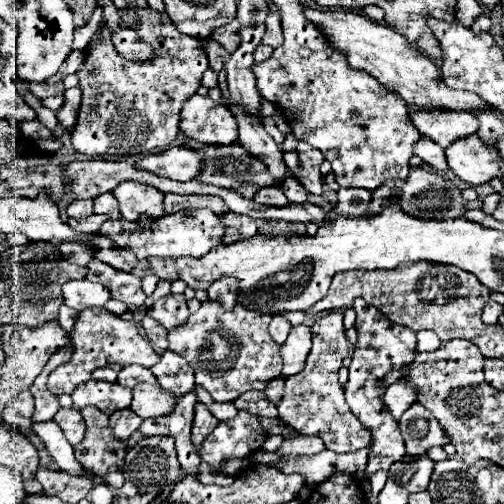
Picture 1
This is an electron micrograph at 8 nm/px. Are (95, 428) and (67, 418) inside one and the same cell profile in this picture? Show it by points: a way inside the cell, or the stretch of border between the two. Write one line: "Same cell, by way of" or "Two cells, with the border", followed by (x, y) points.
Two cells, with the border (73, 448), (76, 445), (79, 445), (84, 440), (85, 437), (86, 426), (84, 418), (81, 414), (81, 410)

